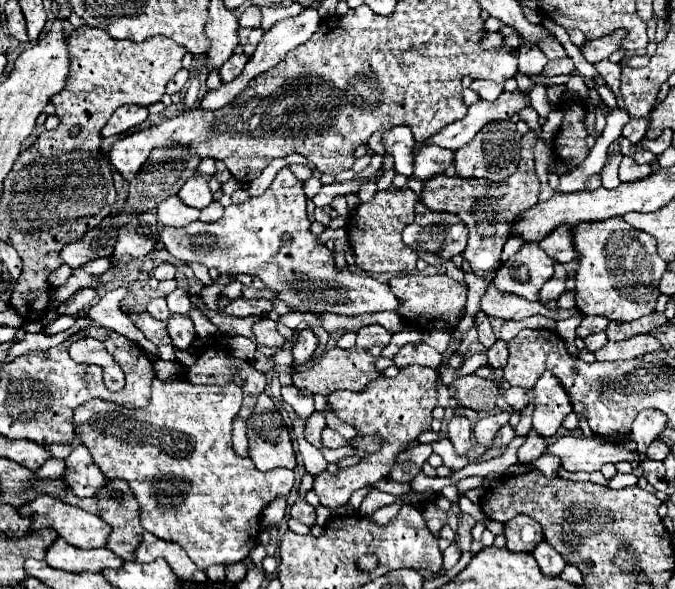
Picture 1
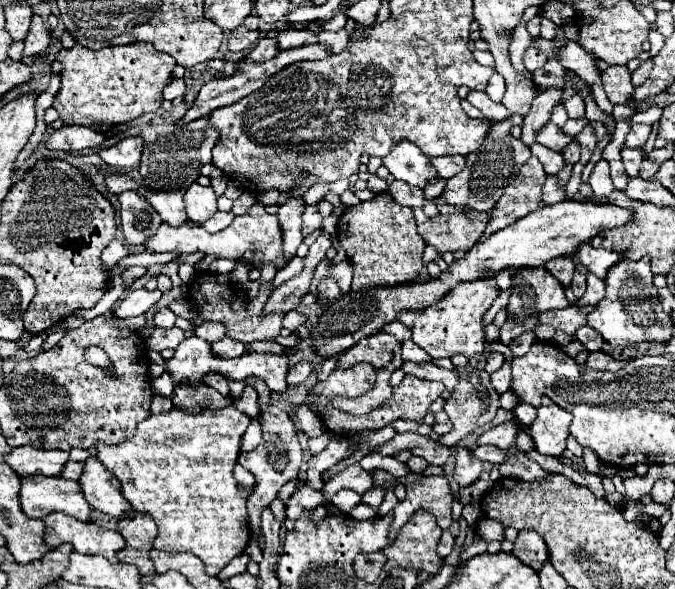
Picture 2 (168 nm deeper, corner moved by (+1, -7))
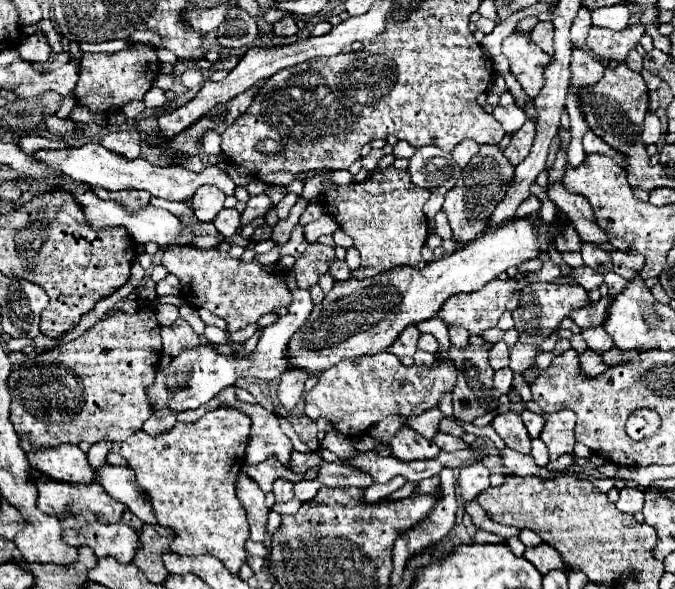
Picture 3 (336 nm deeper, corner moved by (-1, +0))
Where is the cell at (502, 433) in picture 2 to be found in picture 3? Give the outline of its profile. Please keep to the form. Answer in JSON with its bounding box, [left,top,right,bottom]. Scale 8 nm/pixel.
[492,412,530,454]

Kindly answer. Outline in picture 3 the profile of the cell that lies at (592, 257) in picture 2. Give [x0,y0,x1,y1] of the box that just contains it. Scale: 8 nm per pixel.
[610,250,644,280]

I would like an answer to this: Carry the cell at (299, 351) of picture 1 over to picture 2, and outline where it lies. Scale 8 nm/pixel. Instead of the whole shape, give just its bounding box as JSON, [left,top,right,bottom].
[286,361,312,387]

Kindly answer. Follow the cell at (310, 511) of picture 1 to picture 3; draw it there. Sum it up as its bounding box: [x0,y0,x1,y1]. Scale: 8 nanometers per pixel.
[272,498,300,514]

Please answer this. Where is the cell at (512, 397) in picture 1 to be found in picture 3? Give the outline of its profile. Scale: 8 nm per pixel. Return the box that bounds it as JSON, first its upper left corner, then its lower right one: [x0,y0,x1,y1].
[522,410,544,438]

